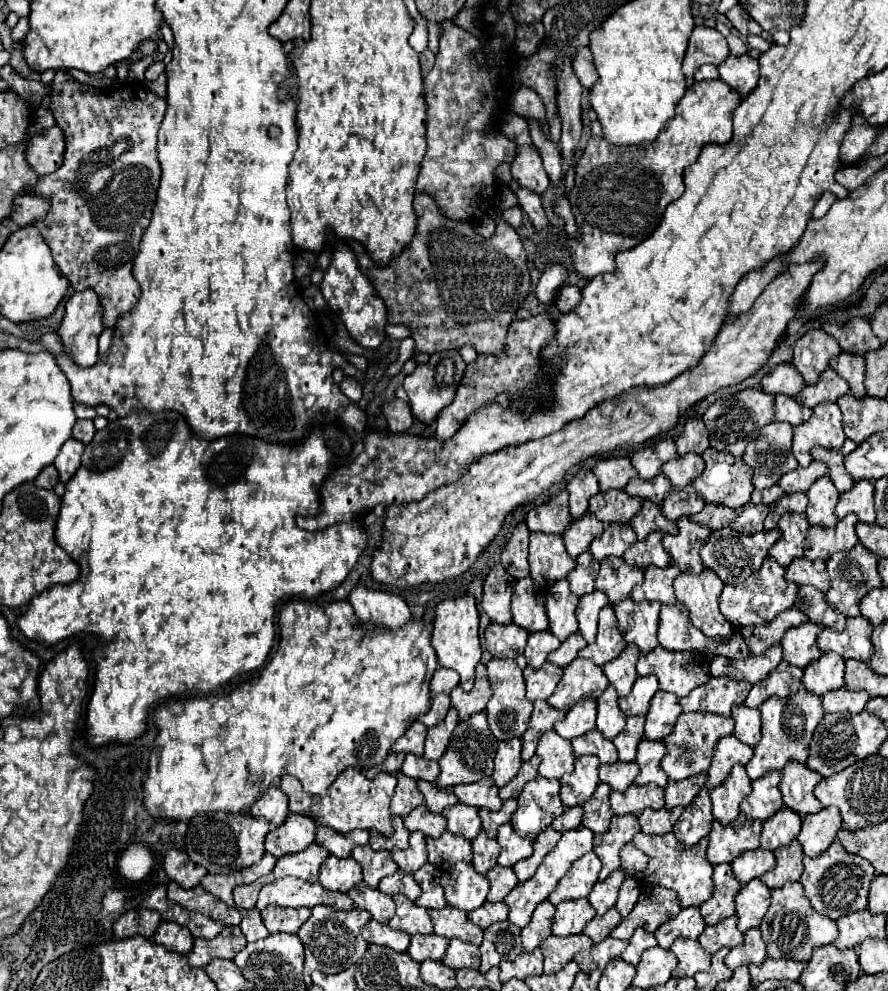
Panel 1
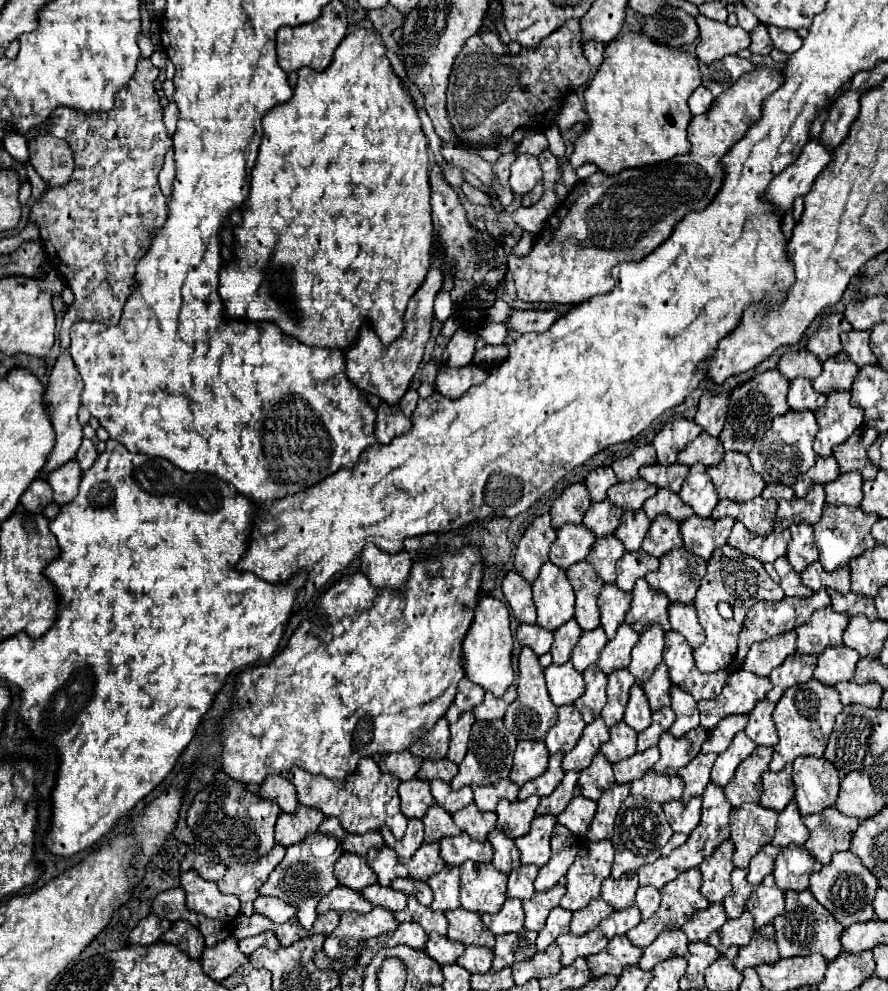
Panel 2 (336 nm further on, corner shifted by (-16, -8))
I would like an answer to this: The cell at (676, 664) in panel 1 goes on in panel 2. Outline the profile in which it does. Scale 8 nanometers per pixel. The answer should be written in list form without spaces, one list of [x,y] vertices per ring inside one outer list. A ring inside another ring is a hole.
[[[674,630],[666,634],[664,646],[664,662],[670,670],[672,684],[684,688],[694,700],[710,700],[720,694],[724,682],[728,682],[728,670],[720,670],[714,674],[702,674],[692,658],[692,648],[688,646],[686,638]]]

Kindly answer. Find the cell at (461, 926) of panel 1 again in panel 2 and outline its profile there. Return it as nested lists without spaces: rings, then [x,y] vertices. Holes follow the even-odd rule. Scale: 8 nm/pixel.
[[[456,908],[448,910],[446,918],[448,918],[448,938],[458,940],[466,946],[474,944],[474,946],[494,948],[494,934],[482,924],[480,914]]]

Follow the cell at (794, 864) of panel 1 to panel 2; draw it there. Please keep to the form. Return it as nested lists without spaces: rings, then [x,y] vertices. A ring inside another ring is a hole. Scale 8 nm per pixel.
[[[786,846],[774,864],[776,886],[786,890],[804,890],[808,888],[810,874],[820,870],[822,864],[804,848],[804,846]]]

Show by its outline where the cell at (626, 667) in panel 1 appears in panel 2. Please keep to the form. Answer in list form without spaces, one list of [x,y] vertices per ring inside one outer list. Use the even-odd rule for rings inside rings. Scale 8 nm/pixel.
[[[650,626],[642,636],[640,642],[632,650],[632,662],[628,670],[636,676],[638,682],[644,682],[652,676],[656,666],[662,662],[664,650],[664,630],[660,626]]]

